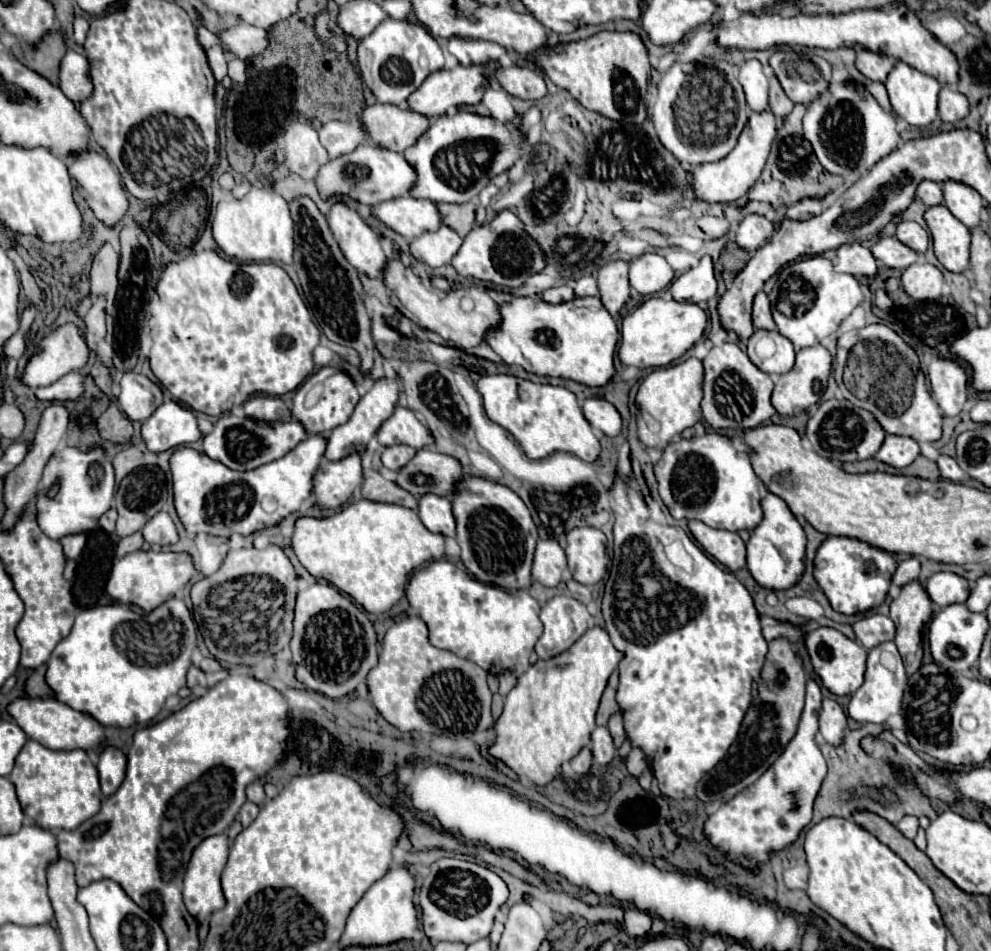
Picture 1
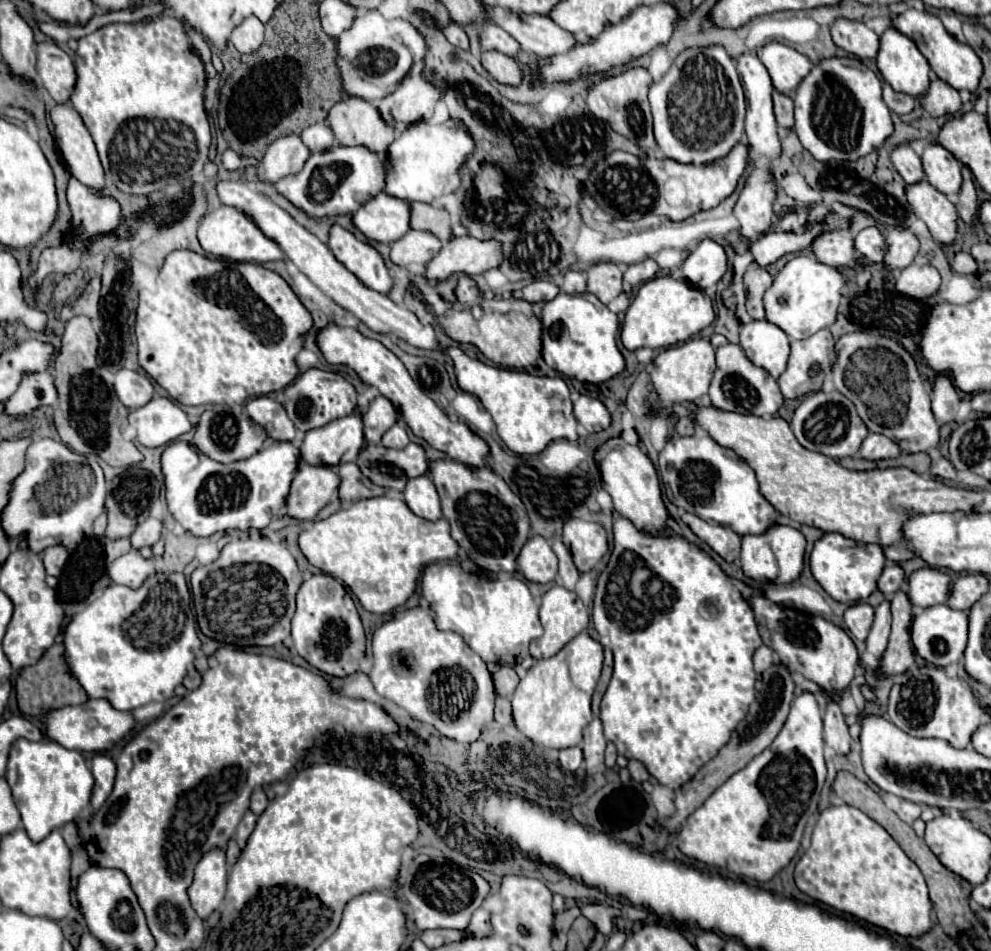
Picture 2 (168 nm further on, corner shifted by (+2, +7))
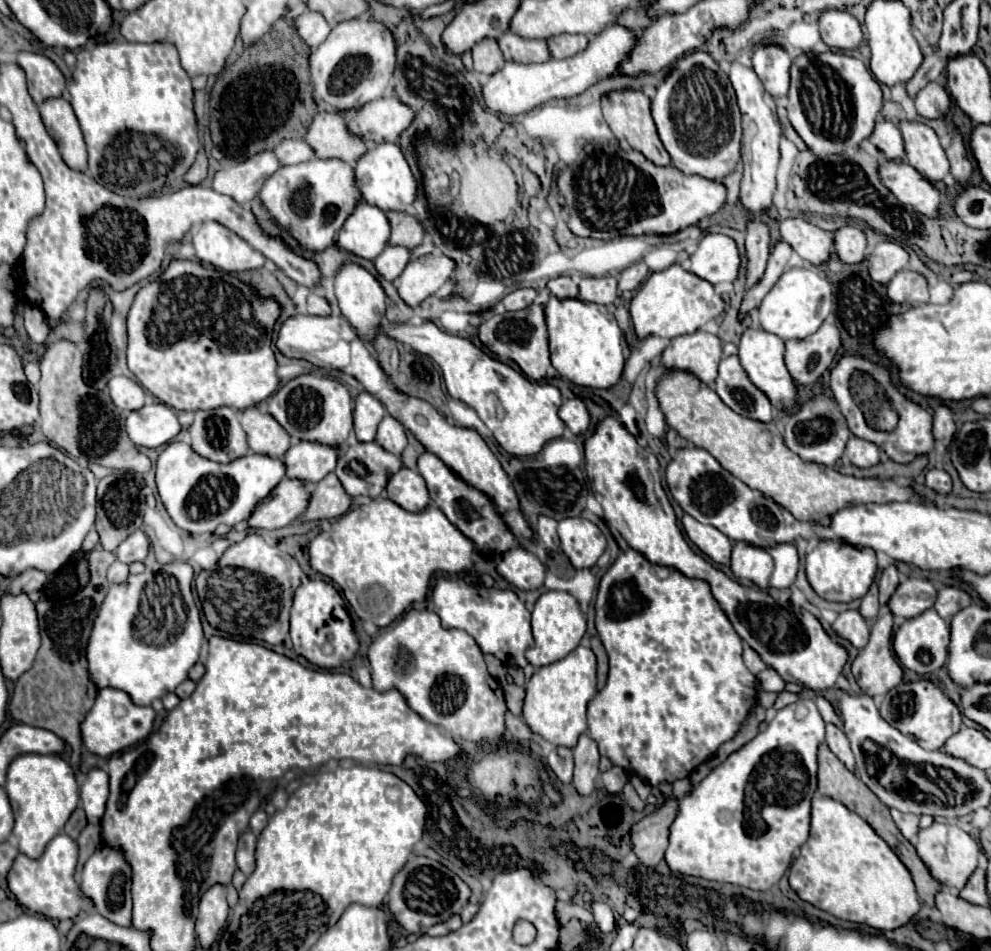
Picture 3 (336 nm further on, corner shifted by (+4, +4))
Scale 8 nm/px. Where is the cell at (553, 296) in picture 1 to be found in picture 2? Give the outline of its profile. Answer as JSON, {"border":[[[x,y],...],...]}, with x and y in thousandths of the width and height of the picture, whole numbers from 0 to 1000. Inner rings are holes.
{"border":[[[544,294],[544,297],[536,297],[532,299],[528,305],[528,315],[540,320],[540,318],[552,318],[552,315],[558,315],[562,309],[564,309],[564,303],[556,297],[550,297],[550,294]]]}

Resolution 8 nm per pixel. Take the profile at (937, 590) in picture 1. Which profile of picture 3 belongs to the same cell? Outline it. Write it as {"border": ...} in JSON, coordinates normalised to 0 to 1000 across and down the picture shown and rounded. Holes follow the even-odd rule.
{"border":[[[917,607],[907,613],[905,621],[897,630],[897,640],[905,649],[925,649],[931,642],[939,640],[943,636],[946,619],[937,609],[931,607]]]}

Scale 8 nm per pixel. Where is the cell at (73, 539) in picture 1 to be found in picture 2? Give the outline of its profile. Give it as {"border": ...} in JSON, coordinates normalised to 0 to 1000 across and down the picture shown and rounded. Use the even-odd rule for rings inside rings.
{"border":[[[51,574],[41,583],[43,595],[47,606],[60,606],[64,599],[64,593],[68,589],[68,576],[66,574]]]}

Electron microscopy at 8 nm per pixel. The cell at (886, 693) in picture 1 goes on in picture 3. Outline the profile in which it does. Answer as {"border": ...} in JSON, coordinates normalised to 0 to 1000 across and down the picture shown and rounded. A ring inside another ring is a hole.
{"border":[[[897,594],[887,609],[887,634],[889,634],[889,638],[895,638],[895,632],[899,630],[899,624],[903,624],[905,615],[907,615],[907,600],[903,598],[903,594]]]}

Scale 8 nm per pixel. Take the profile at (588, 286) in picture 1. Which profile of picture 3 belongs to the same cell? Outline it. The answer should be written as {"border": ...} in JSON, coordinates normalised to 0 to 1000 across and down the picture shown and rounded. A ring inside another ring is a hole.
{"border":[[[562,291],[562,293],[556,293],[552,298],[556,310],[564,312],[564,314],[572,314],[572,312],[584,312],[584,302],[582,298],[576,293],[576,291]]]}

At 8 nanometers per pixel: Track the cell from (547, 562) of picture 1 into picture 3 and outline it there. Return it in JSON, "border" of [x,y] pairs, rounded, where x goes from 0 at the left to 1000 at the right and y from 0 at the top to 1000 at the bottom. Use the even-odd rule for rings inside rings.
{"border":[[[516,575],[506,592],[502,594],[502,600],[522,619],[526,621],[538,621],[538,619],[544,619],[548,617],[550,613],[550,594],[546,592],[546,588],[536,579],[536,577],[530,577],[530,575]]]}

